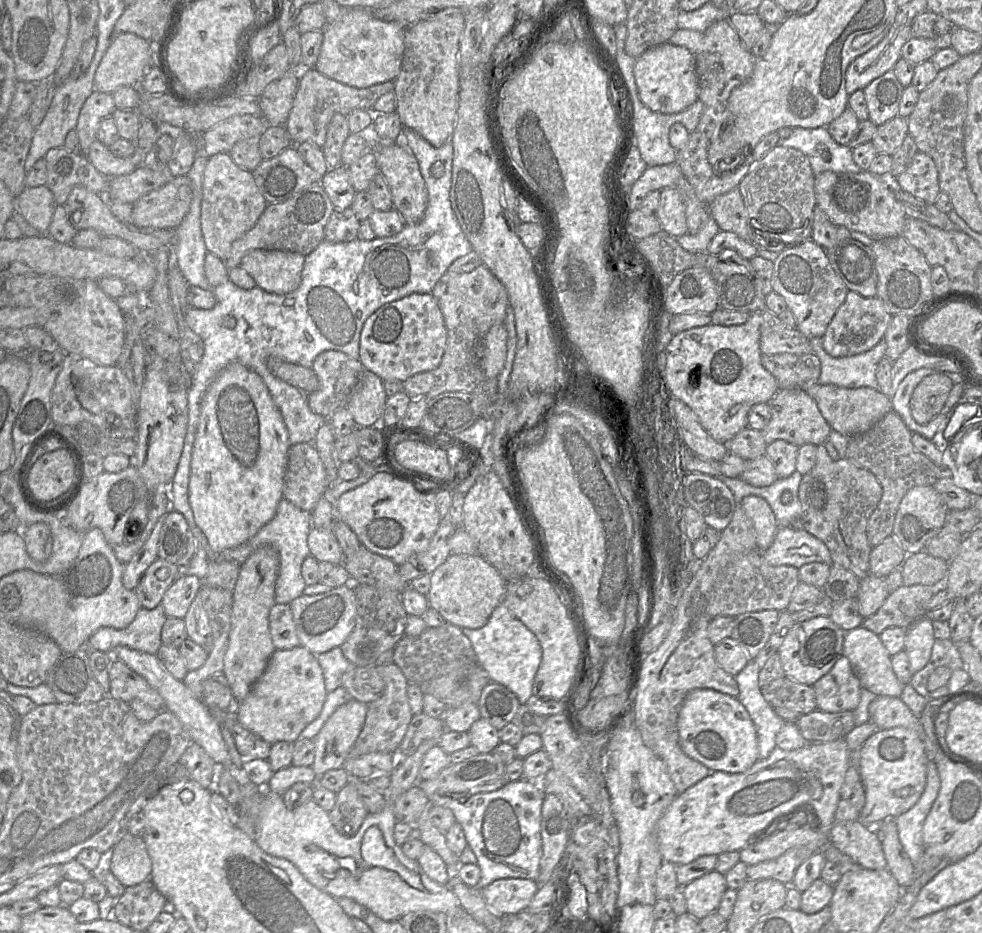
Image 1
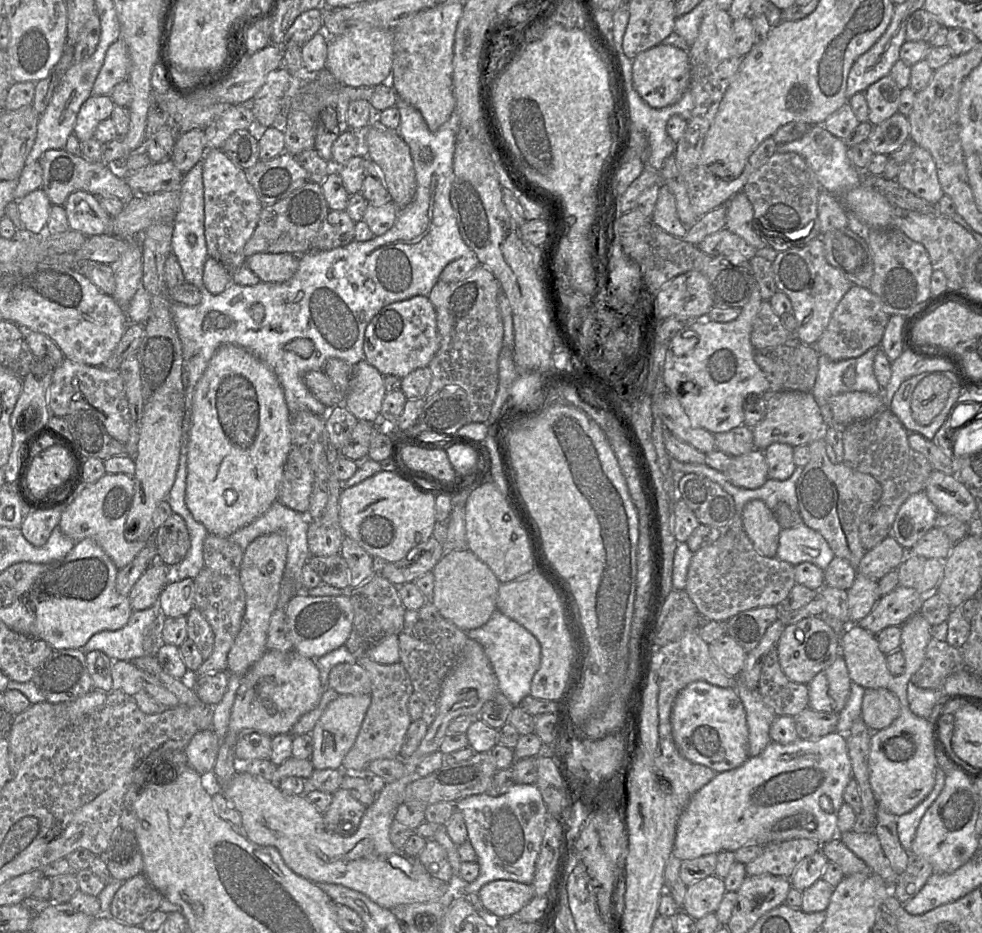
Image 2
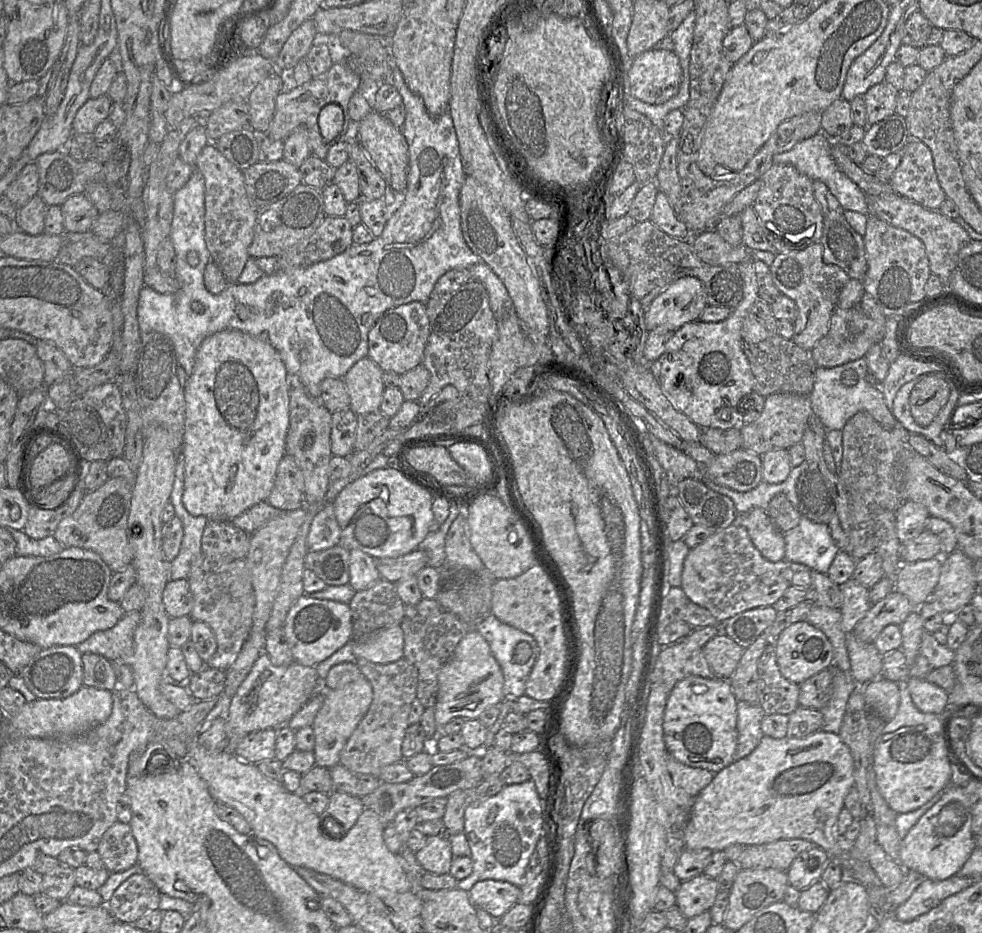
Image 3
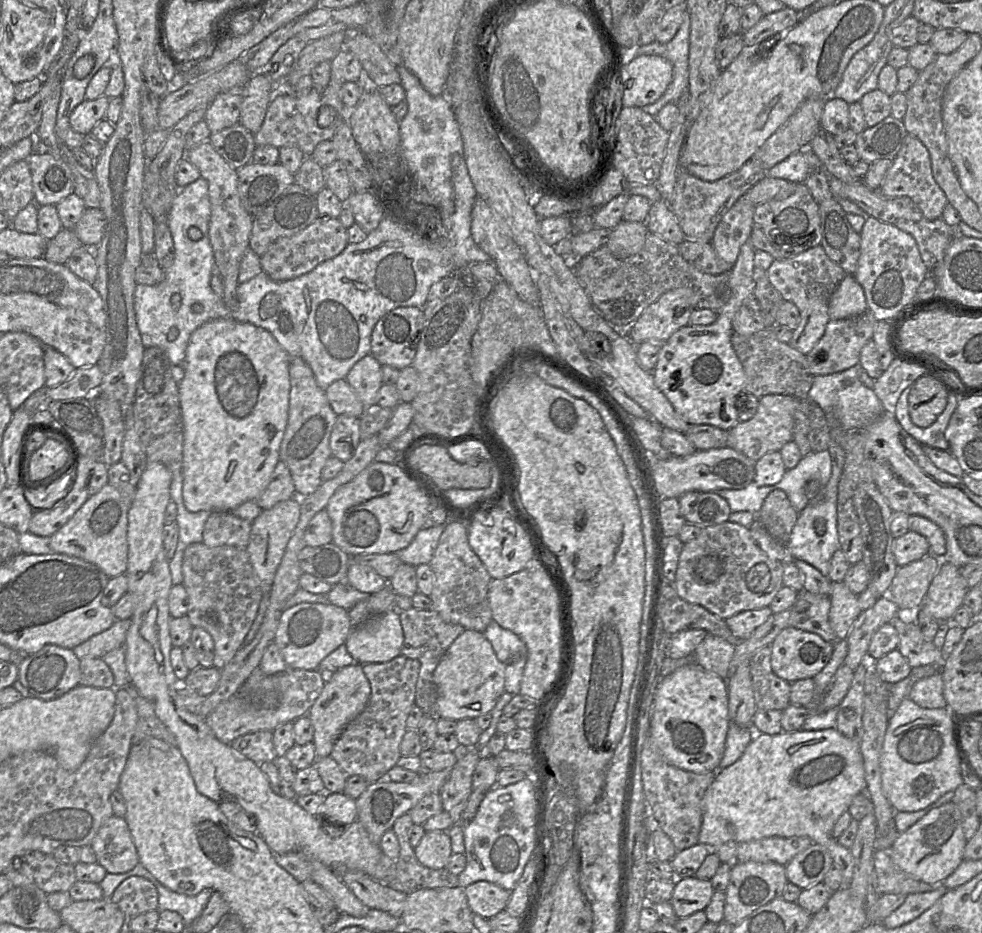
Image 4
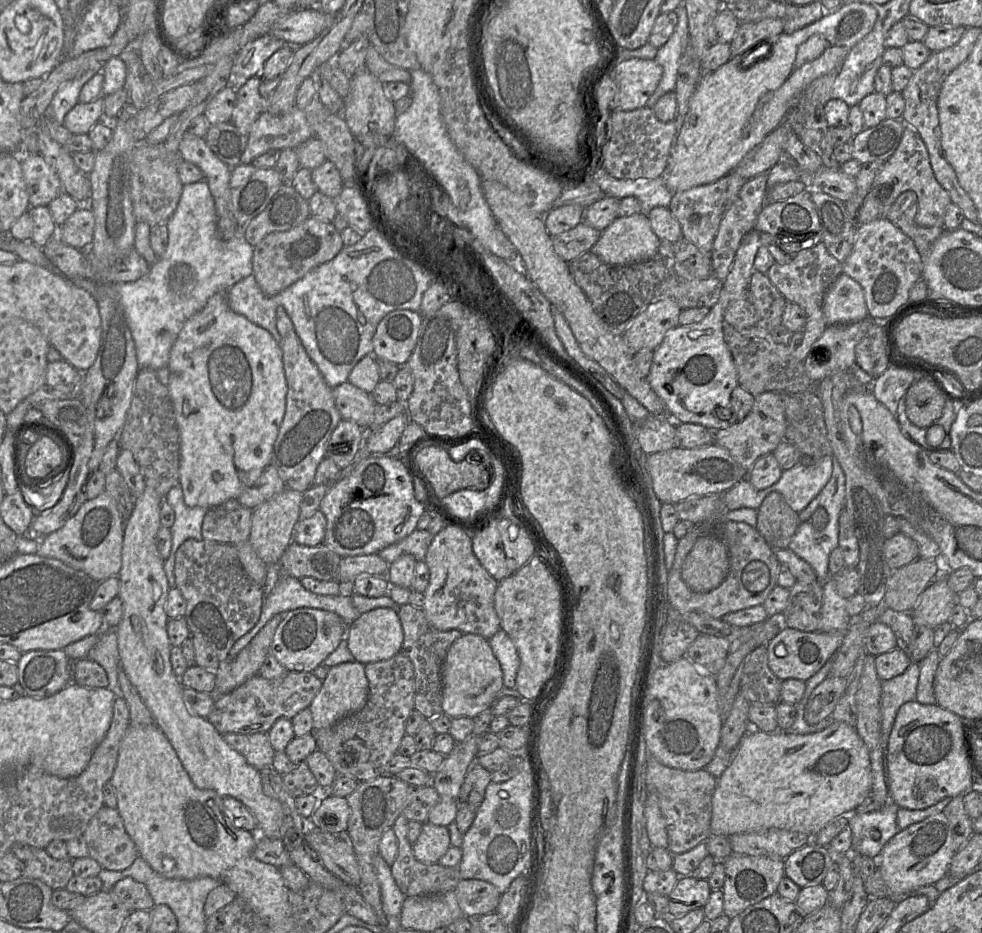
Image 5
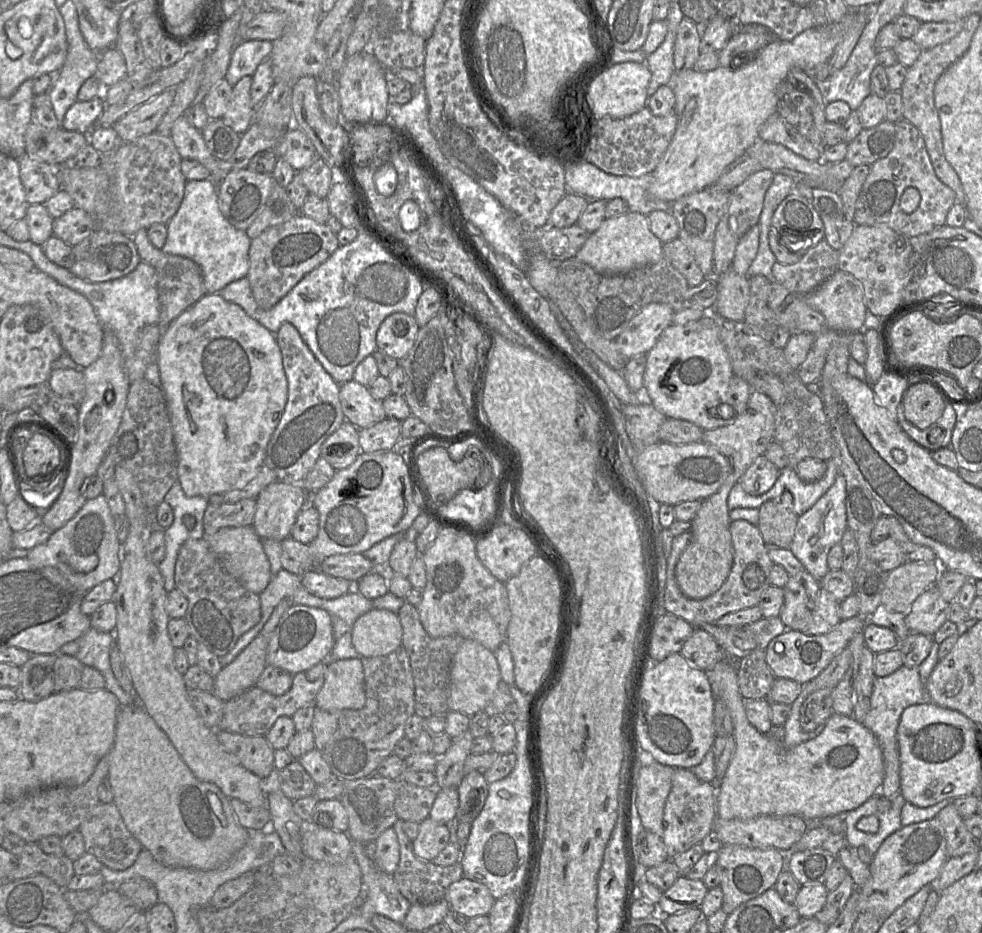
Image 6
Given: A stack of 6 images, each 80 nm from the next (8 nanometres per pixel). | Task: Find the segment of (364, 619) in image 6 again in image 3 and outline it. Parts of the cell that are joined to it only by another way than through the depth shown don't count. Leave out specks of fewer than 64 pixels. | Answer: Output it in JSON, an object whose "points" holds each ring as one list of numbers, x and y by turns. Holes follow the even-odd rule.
{"points":[[400,625,385,627,352,645,356,658,377,664,395,662,403,657,404,635]]}

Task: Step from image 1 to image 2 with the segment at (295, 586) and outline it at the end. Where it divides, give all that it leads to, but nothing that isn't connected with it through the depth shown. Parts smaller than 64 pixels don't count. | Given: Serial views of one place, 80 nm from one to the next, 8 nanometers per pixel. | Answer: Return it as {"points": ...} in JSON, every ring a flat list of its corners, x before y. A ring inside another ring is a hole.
{"points":[[276,500,265,513,246,526,238,529,230,538,238,544,242,550,245,550,247,546,259,536,270,533,283,534,288,547,283,576,293,578,300,585,300,588,302,588,302,568,310,556,307,543,307,532,310,521,311,520,307,518,307,514,299,513]]}

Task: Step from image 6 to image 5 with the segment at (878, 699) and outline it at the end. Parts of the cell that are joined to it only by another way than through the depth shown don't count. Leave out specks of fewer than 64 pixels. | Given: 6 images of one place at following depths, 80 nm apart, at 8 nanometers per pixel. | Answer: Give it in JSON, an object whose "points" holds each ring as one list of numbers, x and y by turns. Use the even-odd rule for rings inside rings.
{"points":[[912,662,902,674,889,680,881,681,881,744,885,751,885,757,889,736,893,728,897,712,903,704,915,700,919,676,919,664]]}

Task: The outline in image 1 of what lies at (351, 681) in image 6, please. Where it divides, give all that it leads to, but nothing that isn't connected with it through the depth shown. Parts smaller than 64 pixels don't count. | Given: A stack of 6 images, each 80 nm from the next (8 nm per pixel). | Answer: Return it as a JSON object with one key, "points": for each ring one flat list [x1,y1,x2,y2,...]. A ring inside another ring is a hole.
{"points":[[352,698,328,718,313,739,311,768,315,774,343,767,363,728,366,713,367,704]]}

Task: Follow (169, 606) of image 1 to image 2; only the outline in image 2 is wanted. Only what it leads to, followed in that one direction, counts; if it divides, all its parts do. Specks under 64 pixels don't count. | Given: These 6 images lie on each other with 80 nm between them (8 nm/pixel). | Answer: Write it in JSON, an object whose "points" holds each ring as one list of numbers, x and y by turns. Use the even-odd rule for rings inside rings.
{"points":[[194,579,170,582,159,596,159,610,166,618,187,616,194,607,194,596]]}

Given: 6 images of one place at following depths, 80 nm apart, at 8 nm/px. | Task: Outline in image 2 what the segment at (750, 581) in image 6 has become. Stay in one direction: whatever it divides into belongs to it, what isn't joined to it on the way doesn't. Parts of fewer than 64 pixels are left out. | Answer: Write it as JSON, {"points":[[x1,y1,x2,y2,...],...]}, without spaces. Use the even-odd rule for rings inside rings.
{"points":[[744,529,722,530,722,535,711,545,693,553,691,558,685,591,696,605,705,620,727,622,734,615,746,610,778,606,796,584,794,566,777,558,768,558,758,553]]}

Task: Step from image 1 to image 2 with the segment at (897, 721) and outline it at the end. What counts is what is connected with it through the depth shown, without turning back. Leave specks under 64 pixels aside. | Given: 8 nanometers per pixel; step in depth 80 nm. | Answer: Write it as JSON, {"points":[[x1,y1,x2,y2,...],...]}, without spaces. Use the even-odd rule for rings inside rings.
{"points":[[885,688,866,689,861,718,872,732,889,727,900,714,900,703,894,693]]}

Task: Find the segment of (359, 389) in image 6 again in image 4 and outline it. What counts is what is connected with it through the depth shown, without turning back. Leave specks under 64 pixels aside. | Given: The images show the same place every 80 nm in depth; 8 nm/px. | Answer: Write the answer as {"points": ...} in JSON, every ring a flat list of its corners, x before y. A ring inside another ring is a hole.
{"points":[[346,380,333,382,325,390,325,395,336,415,360,418,365,411,365,406]]}

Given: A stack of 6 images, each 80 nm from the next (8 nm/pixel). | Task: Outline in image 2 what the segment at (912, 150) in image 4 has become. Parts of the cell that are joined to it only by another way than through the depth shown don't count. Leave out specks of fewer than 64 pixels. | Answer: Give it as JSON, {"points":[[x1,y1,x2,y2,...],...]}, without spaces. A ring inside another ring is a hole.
{"points":[[916,145,895,179,898,184,927,202,937,205,944,191,931,153]]}

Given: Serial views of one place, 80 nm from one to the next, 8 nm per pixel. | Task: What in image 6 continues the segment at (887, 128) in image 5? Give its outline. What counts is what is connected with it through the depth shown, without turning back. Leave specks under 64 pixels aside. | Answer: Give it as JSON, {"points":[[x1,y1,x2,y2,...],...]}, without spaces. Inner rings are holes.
{"points":[[883,120,878,125,862,129,848,143,846,160,854,167,871,165,878,159,886,157,892,150,895,141,895,124]]}

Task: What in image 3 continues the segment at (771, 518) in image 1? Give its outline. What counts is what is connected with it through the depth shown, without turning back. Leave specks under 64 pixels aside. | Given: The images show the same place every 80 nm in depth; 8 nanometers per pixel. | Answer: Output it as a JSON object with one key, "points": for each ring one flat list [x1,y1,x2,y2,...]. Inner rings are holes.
{"points":[[752,509,742,516,742,525,764,558,770,562,784,560,784,533,775,526,765,510]]}

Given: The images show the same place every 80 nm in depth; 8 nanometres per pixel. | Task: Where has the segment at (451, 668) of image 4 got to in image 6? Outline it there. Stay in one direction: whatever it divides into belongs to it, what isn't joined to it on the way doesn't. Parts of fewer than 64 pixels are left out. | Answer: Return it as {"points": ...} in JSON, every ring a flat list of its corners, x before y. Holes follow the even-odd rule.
{"points":[[464,639,450,664,448,709,469,717,482,712,494,696,501,680,493,651,473,639]]}

